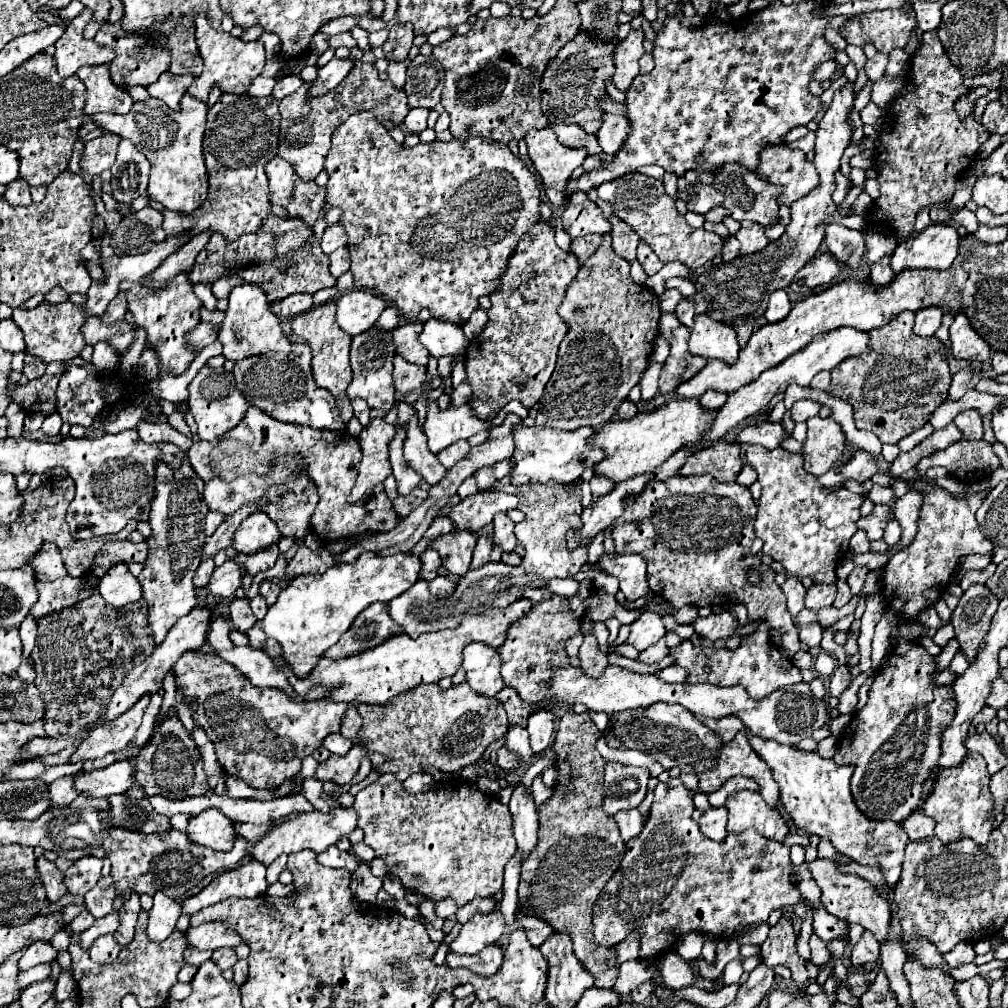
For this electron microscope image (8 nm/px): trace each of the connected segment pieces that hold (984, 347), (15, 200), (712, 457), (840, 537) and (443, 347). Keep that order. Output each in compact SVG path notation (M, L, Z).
M956 314L956 320L950 326L950 352L954 358L978 362L984 362L990 356L990 346L968 324L964 314Z
M22 178L14 180L12 184L6 186L6 194L4 194L4 198L6 198L12 206L28 206L28 204L32 204L28 182L24 182Z
M720 440L688 456L686 464L680 468L680 476L712 474L720 482L734 482L740 468L742 468L742 456L738 444L728 444Z
M750 444L744 454L744 460L756 470L758 482L762 484L762 496L758 500L758 516L754 524L756 536L764 542L762 552L774 562L780 562L790 576L810 576L814 582L828 584L836 582L836 564L848 552L848 542L858 530L856 522L860 518L860 506L864 502L864 496L854 494L846 488L822 488L818 484L818 478L804 470L802 453L792 453L784 448L766 450L756 444Z
M430 318L424 324L420 342L436 358L440 358L444 354L460 354L460 348L466 348L466 344L468 344L462 328L456 328L452 324L446 324L446 322L440 322L434 318Z

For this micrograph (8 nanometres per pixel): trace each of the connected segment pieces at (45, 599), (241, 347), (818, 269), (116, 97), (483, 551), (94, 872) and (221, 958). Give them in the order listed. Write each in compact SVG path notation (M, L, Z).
M70 574L54 582L36 580L36 590L38 590L38 602L32 606L32 612L28 612L30 616L36 618L36 622L40 622L40 618L48 616L50 612L76 606L80 604L80 600L86 600L88 596L96 594L96 588L88 582L86 576L74 578Z
M240 284L232 288L228 296L228 308L226 316L220 324L220 336L218 340L224 346L224 356L228 360L242 360L244 356L256 356L264 352L288 352L290 350L290 340L282 334L280 320L268 310L268 300L266 294L258 284Z
M830 252L822 254L822 256L814 256L804 268L800 268L800 272L794 276L792 280L792 290L796 294L804 294L814 290L816 286L828 284L842 268L842 262L836 260Z
M106 64L84 66L78 70L78 78L86 86L84 114L88 116L98 112L128 114L130 106L134 104L128 92L122 88L116 88L116 84L110 80L110 72Z
M482 536L478 538L478 544L474 548L474 556L472 556L472 562L470 562L470 568L480 568L484 566L488 560L490 560L490 548L492 548L492 542Z
M78 858L64 874L66 888L72 894L84 896L88 890L96 886L100 880L100 870L102 870L102 858Z
M222 948L222 950L214 950L212 952L212 960L216 962L216 966L220 970L226 970L226 968L232 968L236 964L236 954L232 948Z

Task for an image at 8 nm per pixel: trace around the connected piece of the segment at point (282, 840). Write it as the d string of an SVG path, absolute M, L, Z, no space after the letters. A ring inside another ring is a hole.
M336 806L330 812L312 810L312 812L306 812L306 814L296 814L292 818L286 818L286 820L278 822L272 830L268 830L268 834L264 838L260 838L256 842L256 846L252 846L250 856L268 866L280 854L292 854L292 852L298 852L298 850L304 850L304 848L310 848L318 854L318 852L324 852L326 848L334 846L340 838L348 838L356 828L358 828L358 816L354 814L354 808Z

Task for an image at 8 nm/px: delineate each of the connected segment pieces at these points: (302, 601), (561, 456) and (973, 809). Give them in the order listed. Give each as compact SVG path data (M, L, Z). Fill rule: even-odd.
M362 552L354 564L332 566L322 576L298 576L280 592L278 602L270 606L266 618L258 620L246 634L250 646L260 650L266 640L276 640L294 674L306 678L316 668L320 656L336 644L364 608L374 602L390 602L406 592L420 578L420 568L422 562L416 554L402 552L394 556L376 556L376 552Z
M514 426L514 444L516 450L512 454L512 472L510 482L520 486L524 482L550 482L556 480L560 484L568 484L582 476L586 468L592 468L604 452L600 448L590 448L586 438L594 434L592 428L578 428L574 432L556 432L552 428L538 428L538 426Z
M968 752L964 762L956 768L940 768L936 772L936 784L924 798L924 812L936 822L934 835L948 844L960 838L972 838L976 844L986 844L994 824L992 794L988 790L990 774L980 754Z

